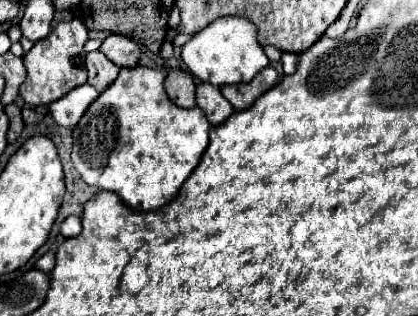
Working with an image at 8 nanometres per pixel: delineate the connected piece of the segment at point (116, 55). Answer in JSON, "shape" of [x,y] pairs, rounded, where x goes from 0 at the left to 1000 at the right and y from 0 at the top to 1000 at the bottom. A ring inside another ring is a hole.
{"shape":[[[258,111],[239,155],[282,212],[325,212],[330,206],[330,187],[340,174],[340,161],[321,136],[321,123],[297,117],[297,111]]]}

